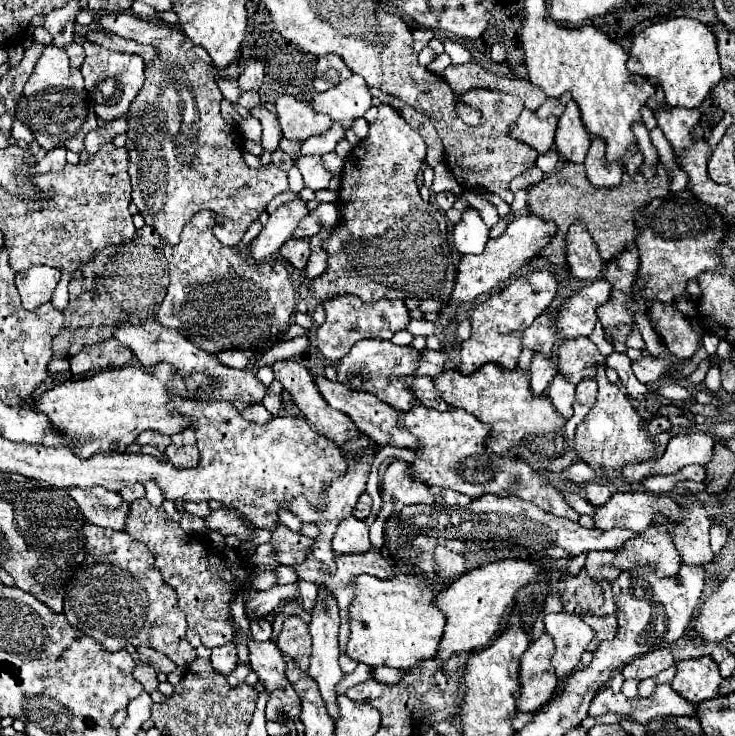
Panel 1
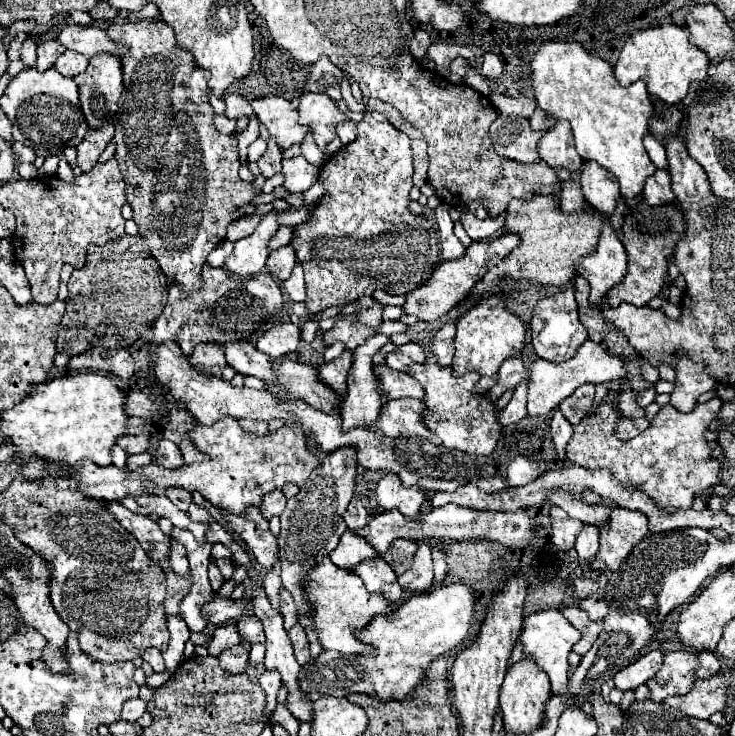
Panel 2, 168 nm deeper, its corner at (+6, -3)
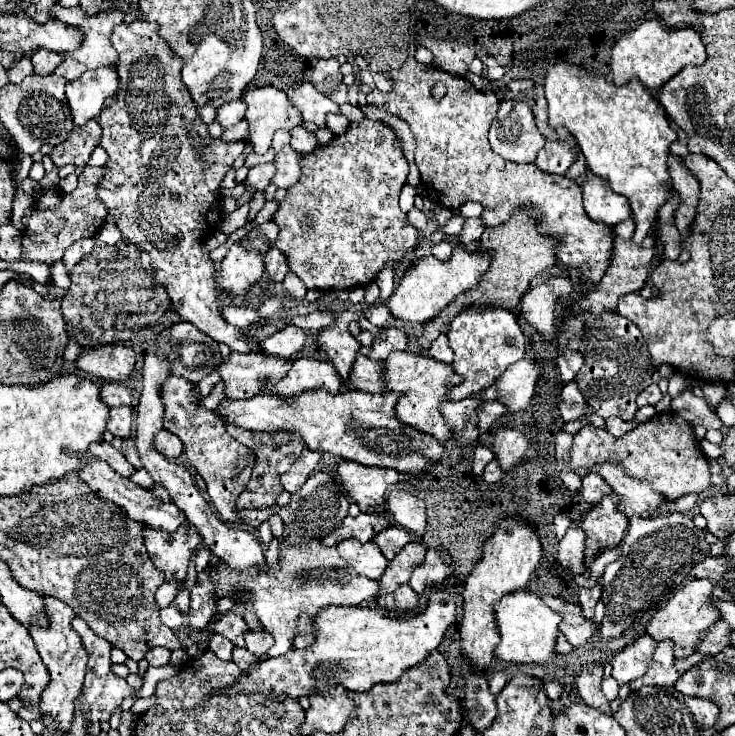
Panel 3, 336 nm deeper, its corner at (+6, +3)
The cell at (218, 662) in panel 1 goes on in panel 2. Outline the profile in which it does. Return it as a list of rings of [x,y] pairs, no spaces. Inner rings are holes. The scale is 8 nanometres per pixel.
[[[228,624],[228,626],[220,626],[218,632],[212,634],[212,644],[208,646],[208,654],[210,656],[220,656],[226,648],[232,648],[240,642],[238,638],[238,630],[234,624]]]

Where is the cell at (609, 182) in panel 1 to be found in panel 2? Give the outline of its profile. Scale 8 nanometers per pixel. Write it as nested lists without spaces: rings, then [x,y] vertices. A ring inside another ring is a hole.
[[[592,160],[584,162],[582,174],[580,174],[584,200],[602,214],[612,214],[616,208],[616,198],[620,196],[618,182],[610,178],[612,176],[606,172],[606,168],[594,164]]]

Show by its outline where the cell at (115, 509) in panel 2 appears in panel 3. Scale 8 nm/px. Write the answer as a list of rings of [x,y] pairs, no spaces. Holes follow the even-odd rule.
[[[188,522],[176,532],[162,532],[146,528],[146,548],[158,570],[164,572],[164,580],[176,580],[180,586],[186,582],[192,550],[202,542],[198,530]]]

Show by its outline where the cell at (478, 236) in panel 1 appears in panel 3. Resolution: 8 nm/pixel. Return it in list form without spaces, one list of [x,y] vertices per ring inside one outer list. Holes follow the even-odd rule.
[[[438,242],[438,244],[434,244],[432,246],[432,254],[438,258],[438,260],[450,260],[450,256],[452,256],[452,246],[448,244],[448,242]]]

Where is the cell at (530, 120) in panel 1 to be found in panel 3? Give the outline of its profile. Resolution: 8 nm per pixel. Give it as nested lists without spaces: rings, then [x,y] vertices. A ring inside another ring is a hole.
[[[502,100],[500,108],[498,108],[498,116],[494,118],[492,126],[490,126],[490,146],[496,154],[500,154],[504,160],[508,162],[516,162],[516,164],[530,164],[536,160],[536,154],[540,152],[540,148],[546,144],[544,136],[538,132],[532,110],[518,100]]]

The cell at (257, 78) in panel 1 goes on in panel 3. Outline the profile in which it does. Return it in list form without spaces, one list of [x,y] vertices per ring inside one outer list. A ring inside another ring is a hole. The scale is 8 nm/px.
[[[242,100],[226,102],[222,108],[218,108],[216,122],[218,122],[222,128],[230,128],[230,126],[238,124],[238,122],[244,118],[244,112],[246,112],[246,104],[244,104]]]

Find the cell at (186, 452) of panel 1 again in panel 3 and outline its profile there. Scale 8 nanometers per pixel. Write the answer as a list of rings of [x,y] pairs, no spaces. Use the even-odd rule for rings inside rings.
[[[160,430],[154,438],[154,448],[162,452],[168,460],[176,460],[182,454],[182,442],[178,436],[170,434],[168,430]]]

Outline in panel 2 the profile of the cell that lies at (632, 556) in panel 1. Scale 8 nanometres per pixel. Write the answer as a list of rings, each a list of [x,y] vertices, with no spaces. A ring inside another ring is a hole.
[[[616,506],[610,514],[610,528],[600,530],[600,550],[590,568],[616,572],[634,546],[648,534],[648,518],[642,512]]]

